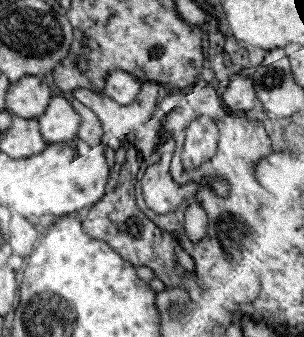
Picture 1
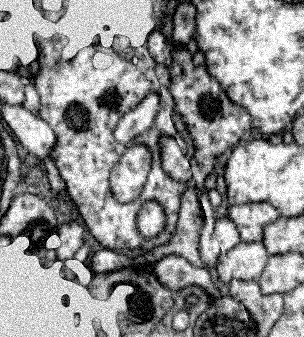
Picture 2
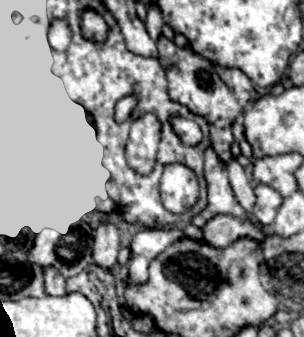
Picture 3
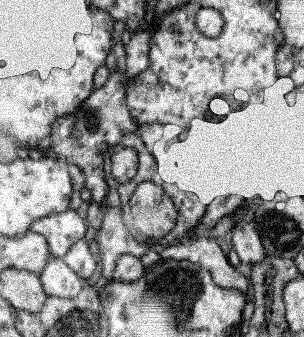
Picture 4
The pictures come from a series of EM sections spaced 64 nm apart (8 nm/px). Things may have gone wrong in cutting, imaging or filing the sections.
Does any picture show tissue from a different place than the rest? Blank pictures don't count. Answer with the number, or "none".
none

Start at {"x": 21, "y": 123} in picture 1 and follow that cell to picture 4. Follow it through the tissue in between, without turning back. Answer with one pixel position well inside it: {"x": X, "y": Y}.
{"x": 60, "y": 231}

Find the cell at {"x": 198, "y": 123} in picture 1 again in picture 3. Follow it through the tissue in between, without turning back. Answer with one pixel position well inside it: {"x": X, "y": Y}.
{"x": 146, "y": 135}

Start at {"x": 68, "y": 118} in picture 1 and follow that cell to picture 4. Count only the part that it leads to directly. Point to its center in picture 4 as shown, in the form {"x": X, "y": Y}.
{"x": 78, "y": 259}

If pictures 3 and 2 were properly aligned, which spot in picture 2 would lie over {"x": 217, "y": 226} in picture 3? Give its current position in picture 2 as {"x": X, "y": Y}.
{"x": 175, "y": 270}

